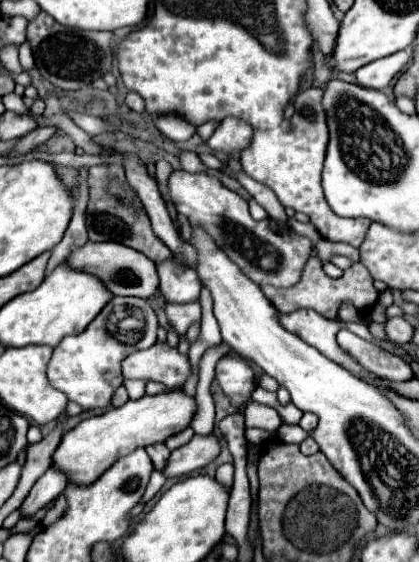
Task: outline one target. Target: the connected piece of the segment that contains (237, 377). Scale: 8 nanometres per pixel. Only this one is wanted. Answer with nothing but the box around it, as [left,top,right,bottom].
[215,355,258,407]

